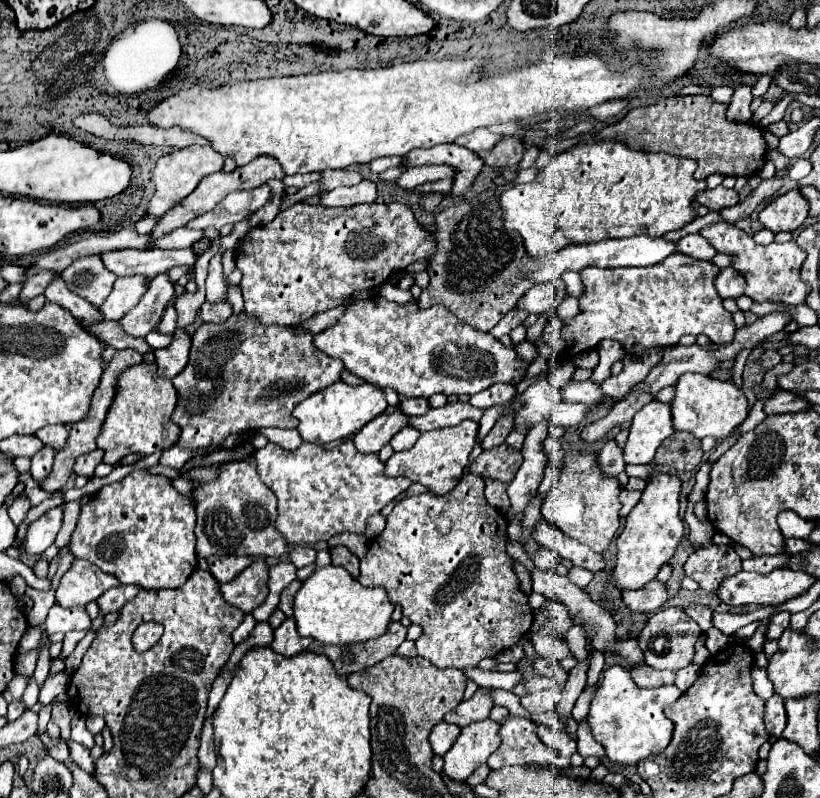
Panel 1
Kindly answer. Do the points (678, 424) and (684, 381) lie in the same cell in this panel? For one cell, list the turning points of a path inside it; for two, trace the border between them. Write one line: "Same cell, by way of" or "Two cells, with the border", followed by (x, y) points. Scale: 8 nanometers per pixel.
Same cell, by way of (682, 403)

